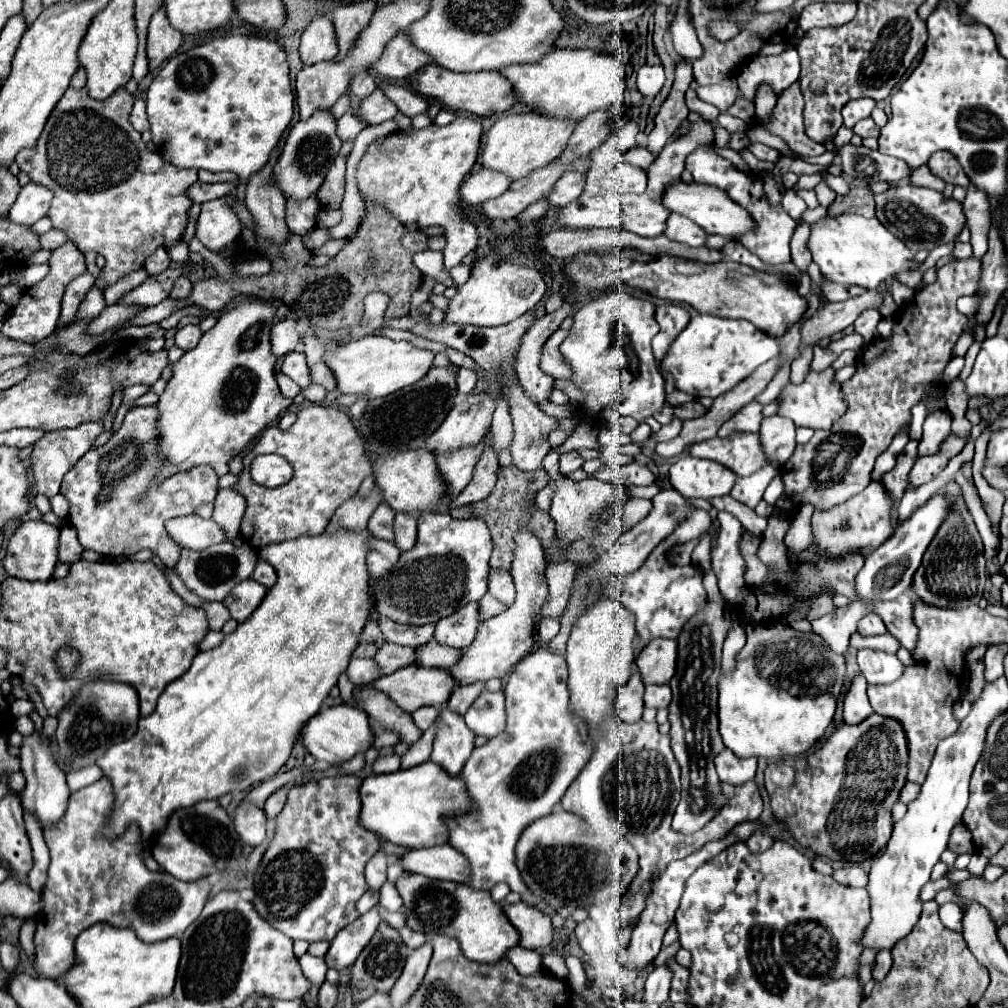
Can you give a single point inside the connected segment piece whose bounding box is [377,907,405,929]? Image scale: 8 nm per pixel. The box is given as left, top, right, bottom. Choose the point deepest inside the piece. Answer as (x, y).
(396, 919)

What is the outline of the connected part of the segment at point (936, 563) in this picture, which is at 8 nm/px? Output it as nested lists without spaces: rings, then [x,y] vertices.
[[[953,481],[945,485],[943,495],[947,497],[953,507],[949,507],[949,515],[941,523],[941,529],[929,543],[921,567],[913,577],[913,599],[919,599],[927,605],[935,607],[963,607],[983,597],[983,577],[985,573],[985,557],[983,557],[983,543],[979,531],[973,523],[973,517],[965,505],[961,487]]]

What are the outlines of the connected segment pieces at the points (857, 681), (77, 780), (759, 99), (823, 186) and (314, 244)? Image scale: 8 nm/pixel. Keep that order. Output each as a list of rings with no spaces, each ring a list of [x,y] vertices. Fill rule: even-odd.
[[[861,673],[855,675],[851,681],[849,691],[843,697],[843,719],[845,723],[861,723],[863,717],[869,717],[873,713],[869,699],[867,699],[867,681]]]
[[[91,765],[91,767],[85,767],[85,769],[69,773],[67,775],[67,785],[69,785],[71,791],[77,791],[81,787],[87,787],[87,785],[99,781],[101,777],[103,777],[103,771],[97,765]]]
[[[761,85],[755,93],[755,115],[765,121],[765,117],[769,117],[769,113],[773,111],[775,101],[777,101],[777,97],[775,97],[771,85]]]
[[[823,181],[815,187],[815,193],[817,193],[817,199],[819,199],[819,203],[821,203],[823,207],[829,207],[829,205],[833,203],[833,199],[837,197],[837,193],[835,193],[827,183],[823,183]]]
[[[313,229],[303,237],[303,243],[309,251],[323,247],[329,241],[329,229]]]

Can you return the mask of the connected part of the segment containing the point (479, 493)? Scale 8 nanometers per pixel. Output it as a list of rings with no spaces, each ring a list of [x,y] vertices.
[[[489,433],[483,443],[485,443],[485,449],[483,449],[479,461],[475,463],[473,479],[471,479],[471,483],[459,493],[459,497],[455,497],[455,499],[451,501],[451,505],[449,505],[451,509],[463,507],[463,505],[469,505],[469,503],[475,503],[475,501],[485,499],[485,497],[491,493],[491,489],[493,489],[493,485],[495,485],[495,481],[497,481],[499,463],[497,463],[497,455],[495,455],[495,451],[493,451],[493,435]]]

